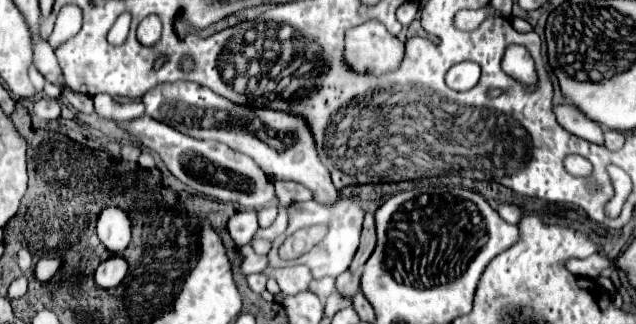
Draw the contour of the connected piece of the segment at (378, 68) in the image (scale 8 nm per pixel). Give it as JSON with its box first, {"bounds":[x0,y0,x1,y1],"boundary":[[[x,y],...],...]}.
{"bounds":[345,20,403,74],"boundary":[[[367,20],[363,22],[361,26],[353,28],[347,32],[347,38],[345,38],[345,60],[355,68],[355,70],[369,70],[373,74],[383,74],[383,72],[389,72],[389,70],[395,70],[399,64],[401,64],[401,58],[403,58],[403,42],[389,34],[385,30],[385,26],[377,20]]]}

